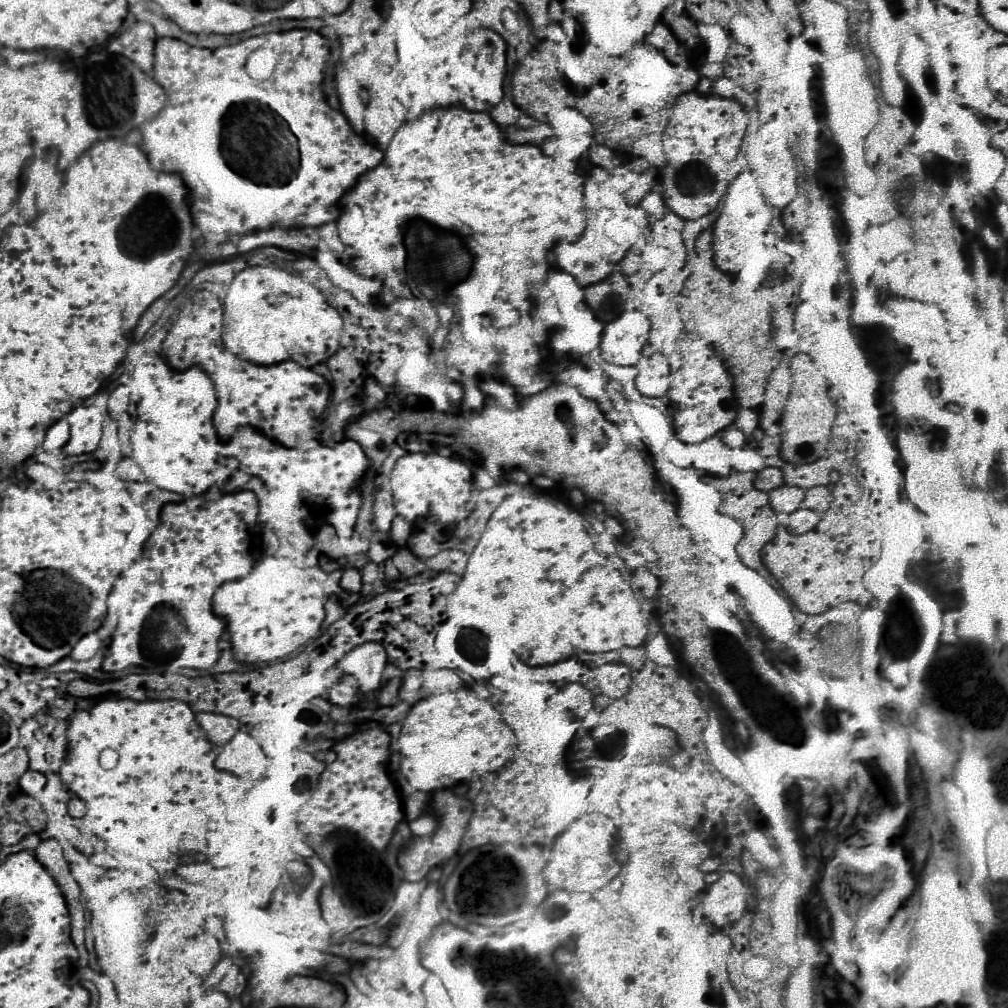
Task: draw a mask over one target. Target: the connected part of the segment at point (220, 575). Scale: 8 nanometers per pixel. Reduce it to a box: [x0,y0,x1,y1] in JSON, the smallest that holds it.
[103,485,259,673]

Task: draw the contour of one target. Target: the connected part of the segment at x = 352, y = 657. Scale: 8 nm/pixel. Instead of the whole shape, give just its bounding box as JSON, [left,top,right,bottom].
[335,643,387,697]

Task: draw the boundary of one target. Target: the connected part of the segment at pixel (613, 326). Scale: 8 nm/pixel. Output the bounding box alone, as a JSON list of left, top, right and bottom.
[601,311,649,365]

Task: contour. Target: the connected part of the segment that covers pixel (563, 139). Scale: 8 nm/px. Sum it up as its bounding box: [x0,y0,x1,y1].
[551,109,595,161]

